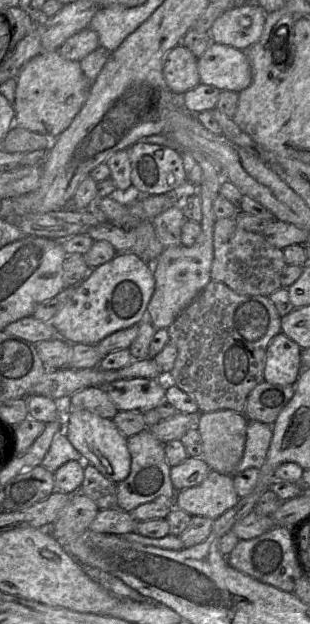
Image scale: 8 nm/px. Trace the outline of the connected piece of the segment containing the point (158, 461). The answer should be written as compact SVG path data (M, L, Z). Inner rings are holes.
M148 429L127 439L131 455L130 473L126 479L117 483L118 509L131 512L141 504L154 500L173 500L177 492L170 478L171 466L165 455L165 443L159 441Z

